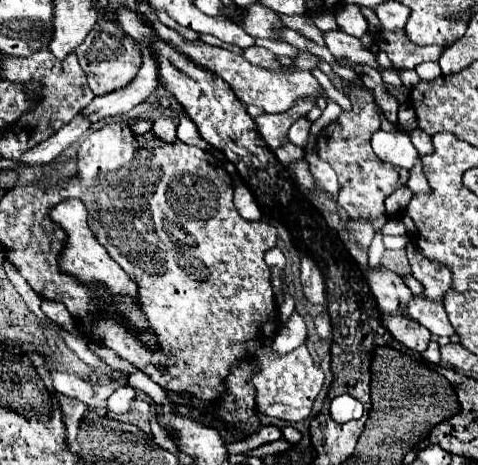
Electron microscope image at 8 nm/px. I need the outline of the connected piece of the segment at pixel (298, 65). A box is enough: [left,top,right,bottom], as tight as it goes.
[289,51,321,71]

